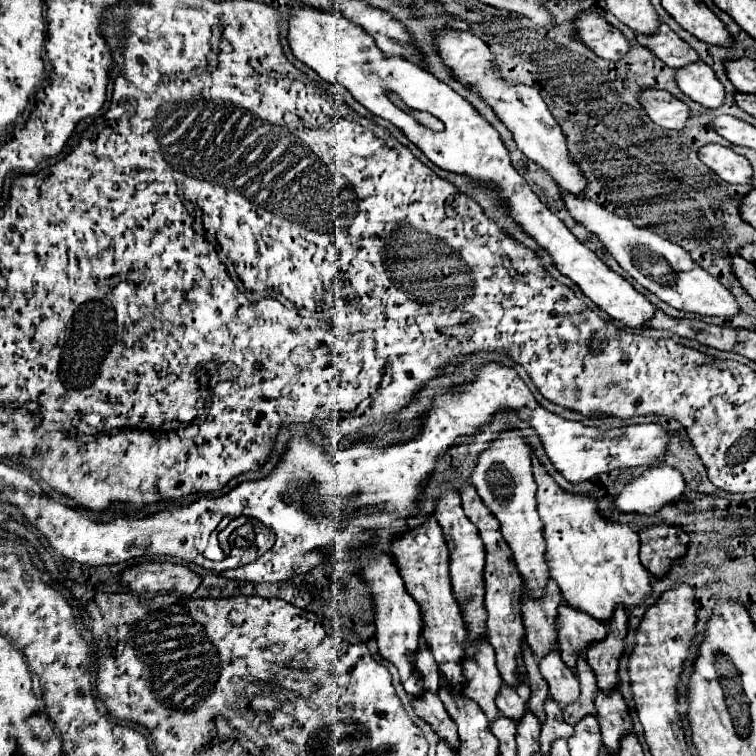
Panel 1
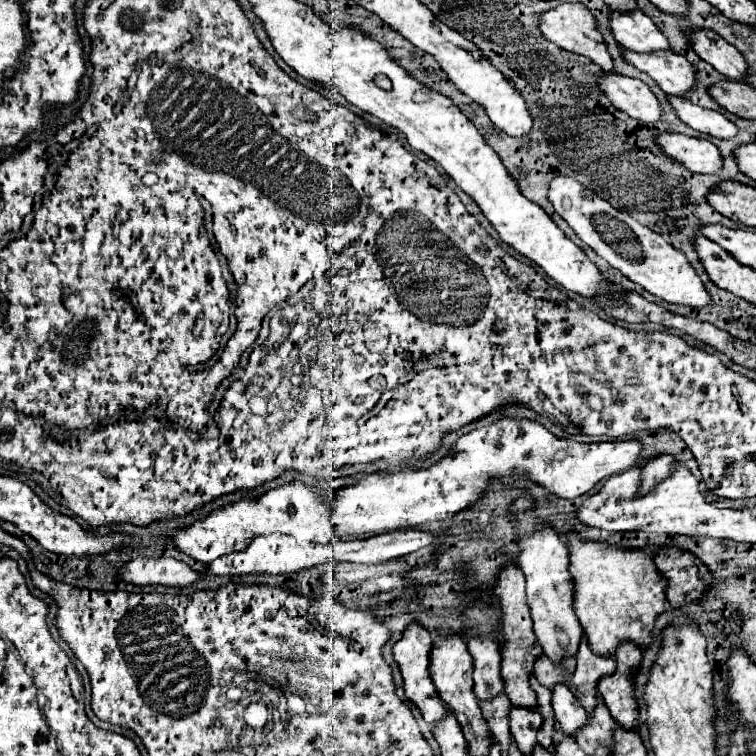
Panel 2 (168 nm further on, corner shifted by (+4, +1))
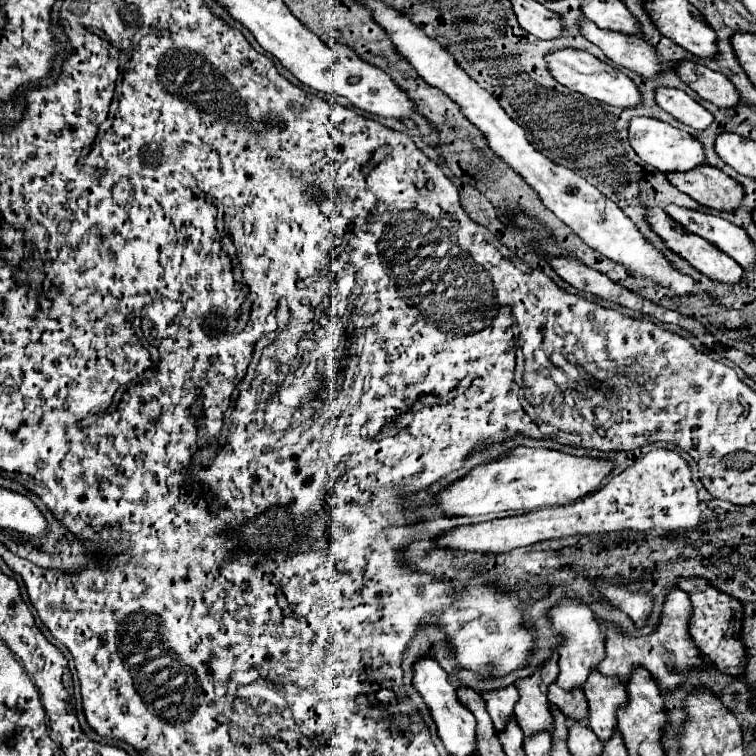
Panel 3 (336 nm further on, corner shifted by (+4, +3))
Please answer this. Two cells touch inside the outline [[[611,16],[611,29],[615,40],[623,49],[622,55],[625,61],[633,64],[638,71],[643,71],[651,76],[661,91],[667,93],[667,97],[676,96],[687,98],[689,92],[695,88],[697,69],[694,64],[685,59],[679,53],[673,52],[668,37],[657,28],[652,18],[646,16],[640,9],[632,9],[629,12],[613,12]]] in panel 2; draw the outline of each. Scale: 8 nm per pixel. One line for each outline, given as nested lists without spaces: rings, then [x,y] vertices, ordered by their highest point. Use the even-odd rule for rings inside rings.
[[[640,9],[613,12],[610,16],[610,28],[623,50],[630,49],[638,53],[672,51],[668,37]]]
[[[624,49],[622,55],[638,71],[651,76],[661,91],[667,93],[667,97],[687,98],[689,92],[695,88],[697,69],[679,53],[662,50],[638,53]]]

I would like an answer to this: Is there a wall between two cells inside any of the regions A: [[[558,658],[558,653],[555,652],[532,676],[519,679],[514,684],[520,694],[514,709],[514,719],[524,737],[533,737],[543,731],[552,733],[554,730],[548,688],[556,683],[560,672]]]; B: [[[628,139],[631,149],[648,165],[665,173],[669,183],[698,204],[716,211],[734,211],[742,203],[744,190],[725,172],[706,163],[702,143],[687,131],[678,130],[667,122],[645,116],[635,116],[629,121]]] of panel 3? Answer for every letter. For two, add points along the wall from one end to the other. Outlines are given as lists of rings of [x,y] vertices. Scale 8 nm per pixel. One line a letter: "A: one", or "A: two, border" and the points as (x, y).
A: one
B: two, border (705, 163), (695, 165), (683, 172), (665, 173)

